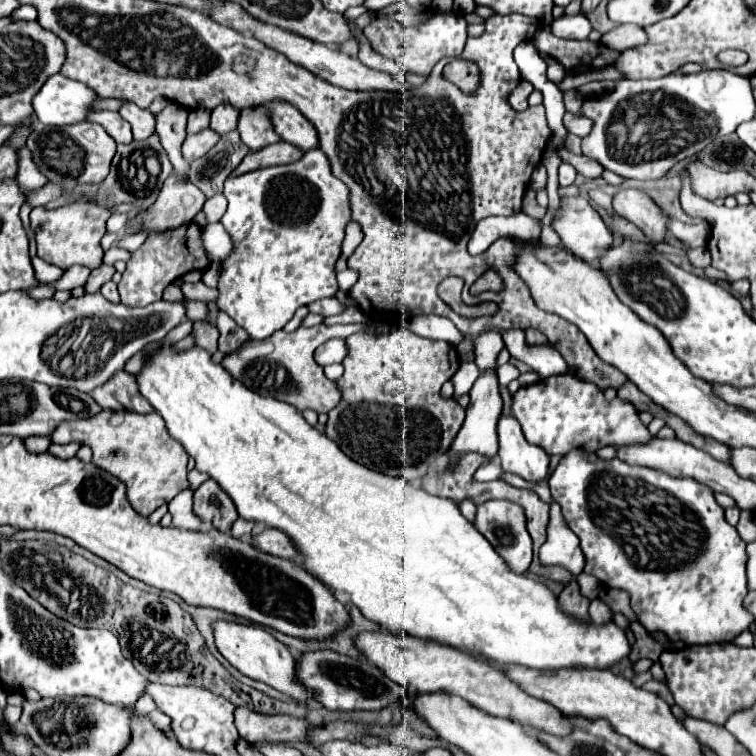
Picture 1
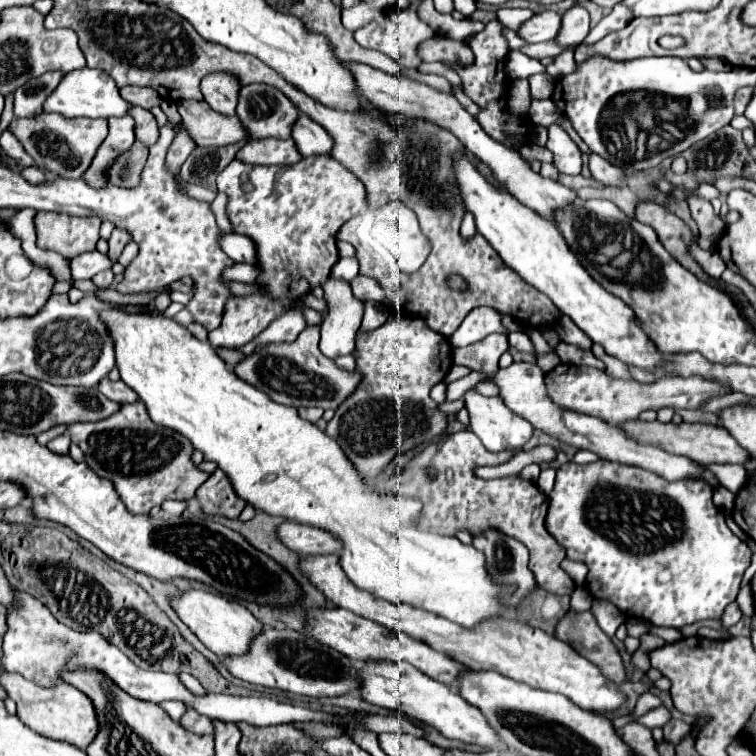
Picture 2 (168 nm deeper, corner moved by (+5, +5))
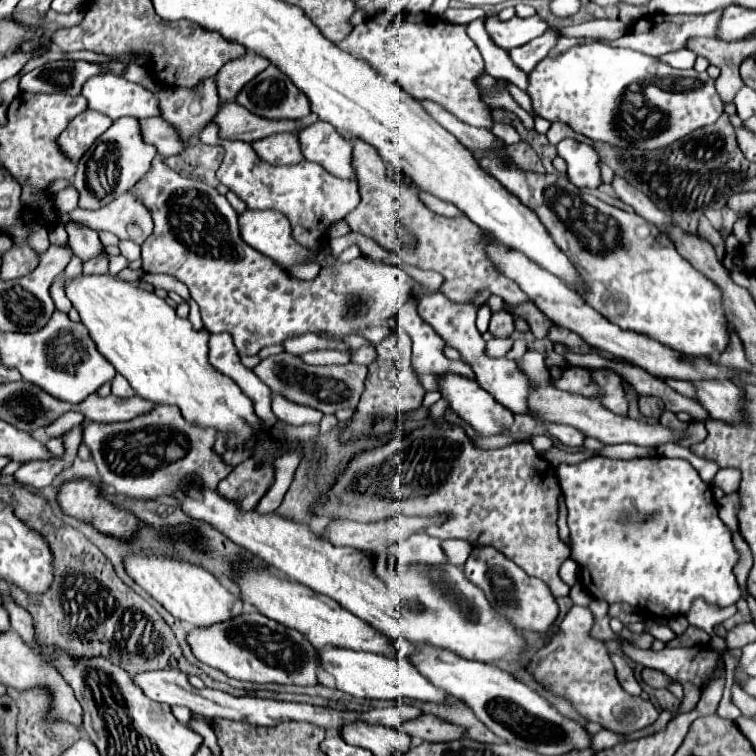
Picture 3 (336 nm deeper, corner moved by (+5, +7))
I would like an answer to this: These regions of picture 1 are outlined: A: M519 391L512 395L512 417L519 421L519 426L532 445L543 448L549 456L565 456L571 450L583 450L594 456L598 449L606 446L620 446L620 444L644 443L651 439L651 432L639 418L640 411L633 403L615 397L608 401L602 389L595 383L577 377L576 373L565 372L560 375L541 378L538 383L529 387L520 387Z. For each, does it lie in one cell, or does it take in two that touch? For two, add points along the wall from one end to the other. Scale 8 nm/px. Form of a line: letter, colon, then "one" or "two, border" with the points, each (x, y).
A: one

